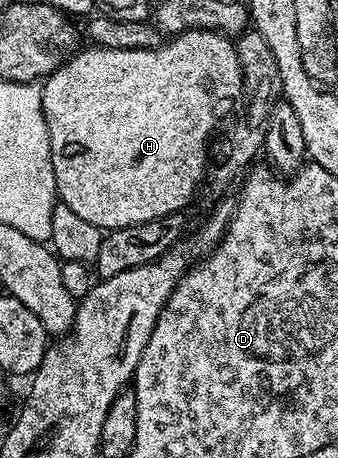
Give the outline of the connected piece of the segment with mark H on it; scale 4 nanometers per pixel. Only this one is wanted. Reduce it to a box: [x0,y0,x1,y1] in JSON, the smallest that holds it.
[42,29,243,231]

